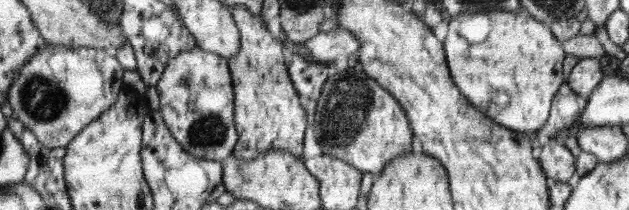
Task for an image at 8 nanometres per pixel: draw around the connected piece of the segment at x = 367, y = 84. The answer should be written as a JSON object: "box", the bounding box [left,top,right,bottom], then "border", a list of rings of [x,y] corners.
{"box":[314,63,412,176],"border":[[[361,63],[333,72],[318,98],[314,132],[322,153],[342,160],[359,172],[380,176],[395,159],[412,153],[412,128],[403,105],[364,70]]]}

